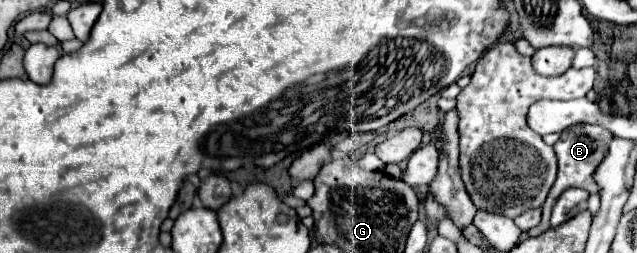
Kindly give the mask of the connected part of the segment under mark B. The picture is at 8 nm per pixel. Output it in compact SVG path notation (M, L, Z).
M592 124L570 126L568 130L562 132L560 140L554 144L554 152L558 156L558 178L546 198L546 204L542 206L542 218L550 220L550 210L556 202L556 198L570 186L582 186L588 192L598 192L598 186L592 180L592 172L596 170L600 160L606 156L610 140L612 140L612 134L608 130L604 130L602 126L592 126Z

